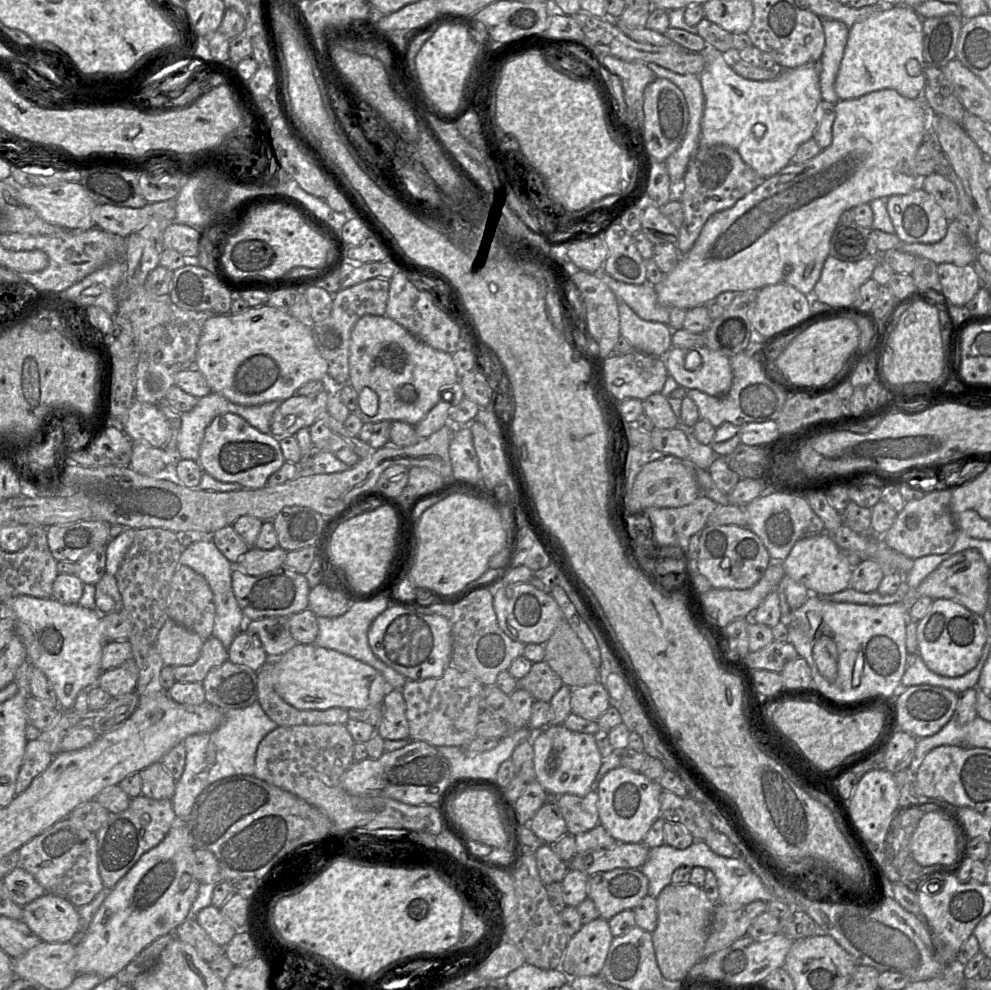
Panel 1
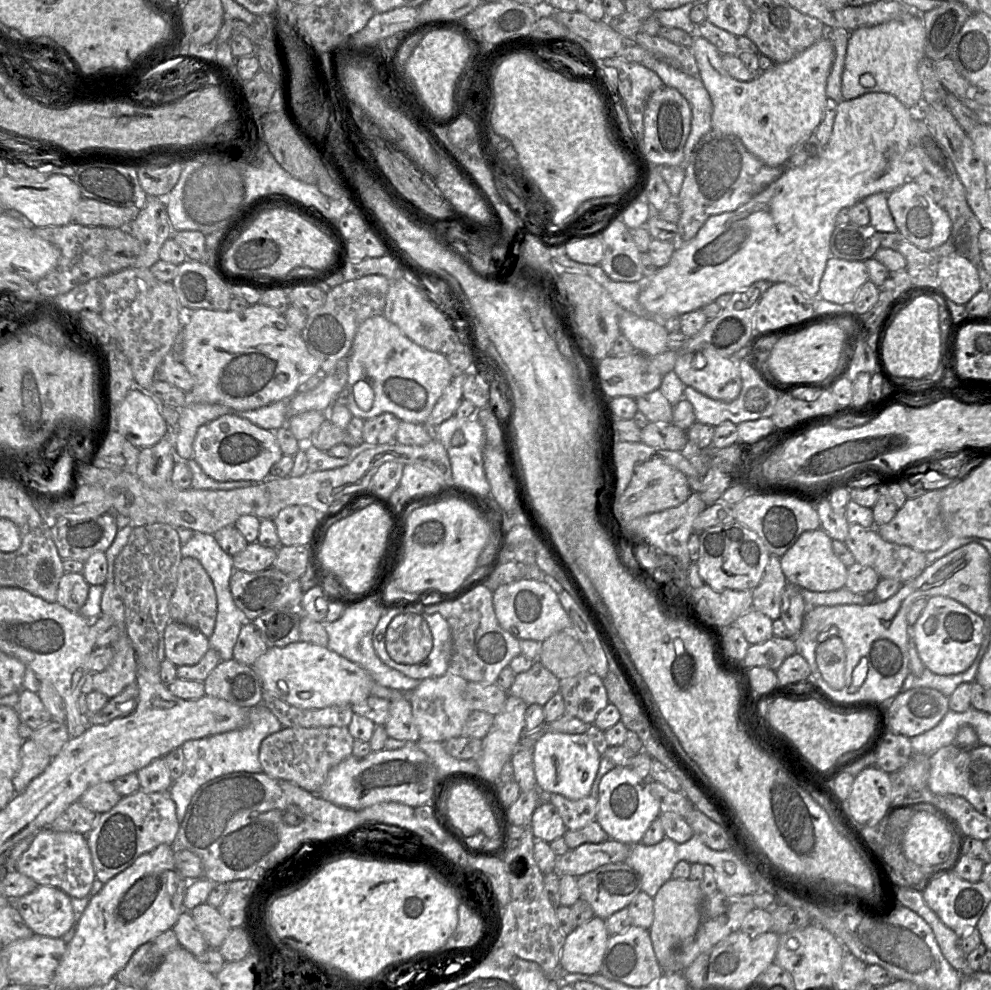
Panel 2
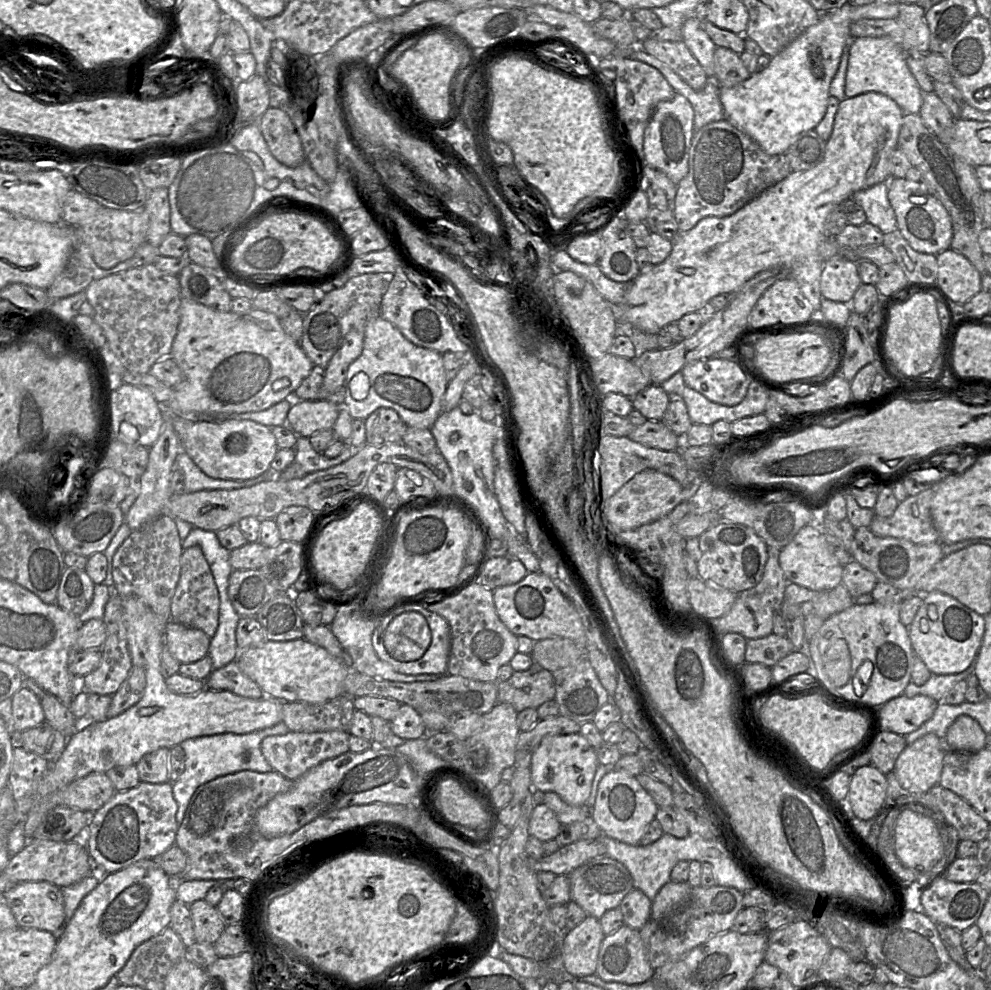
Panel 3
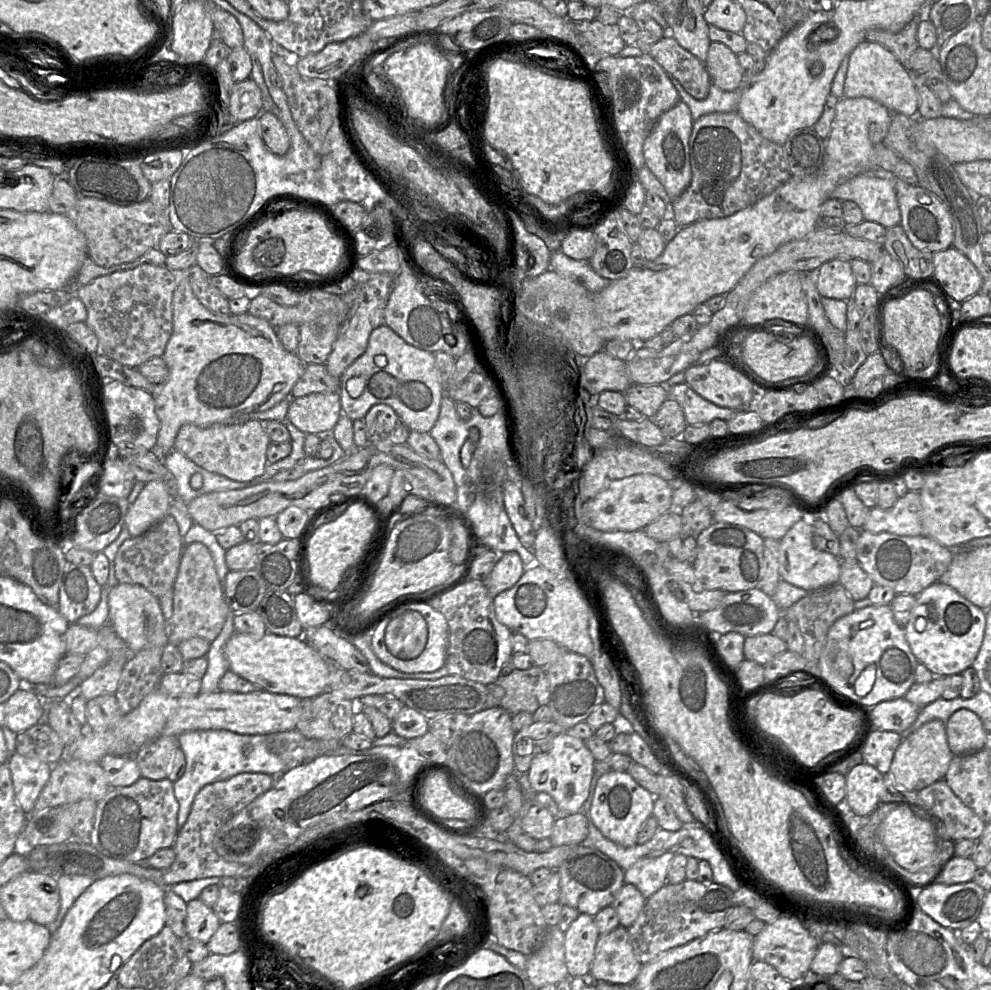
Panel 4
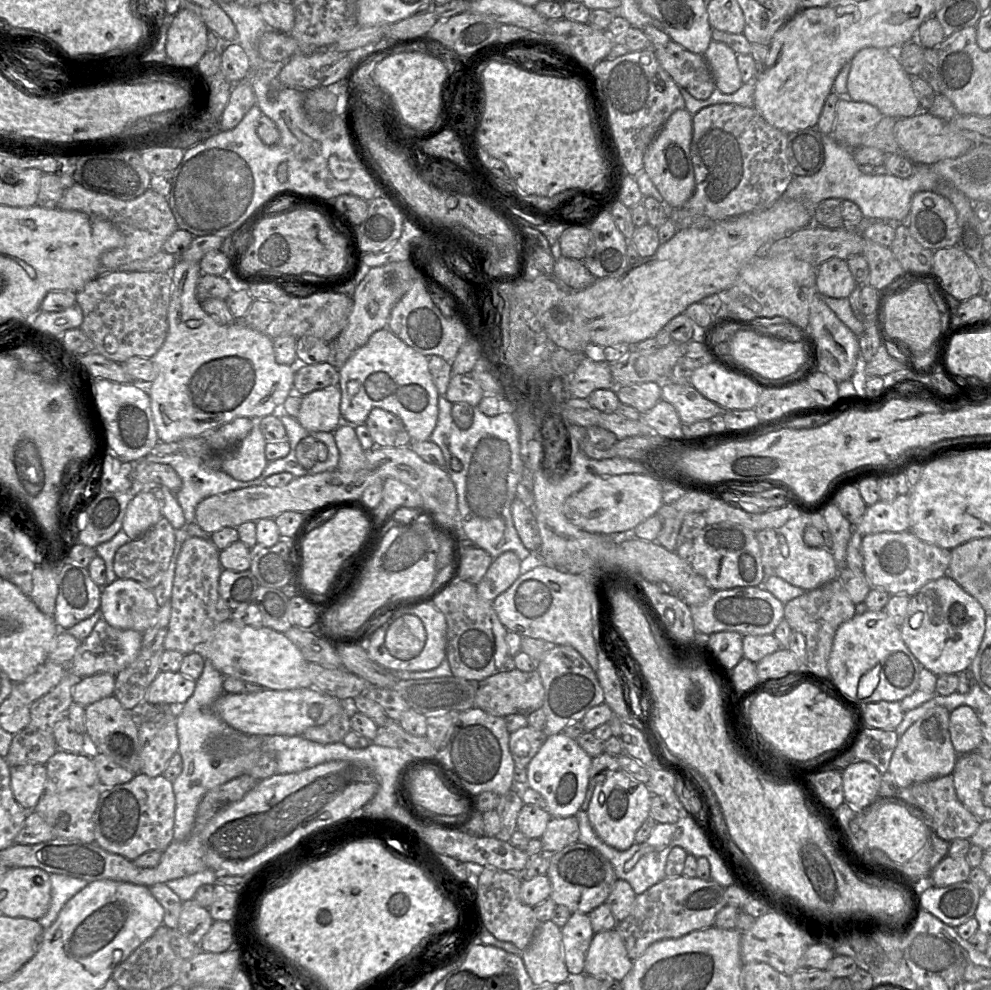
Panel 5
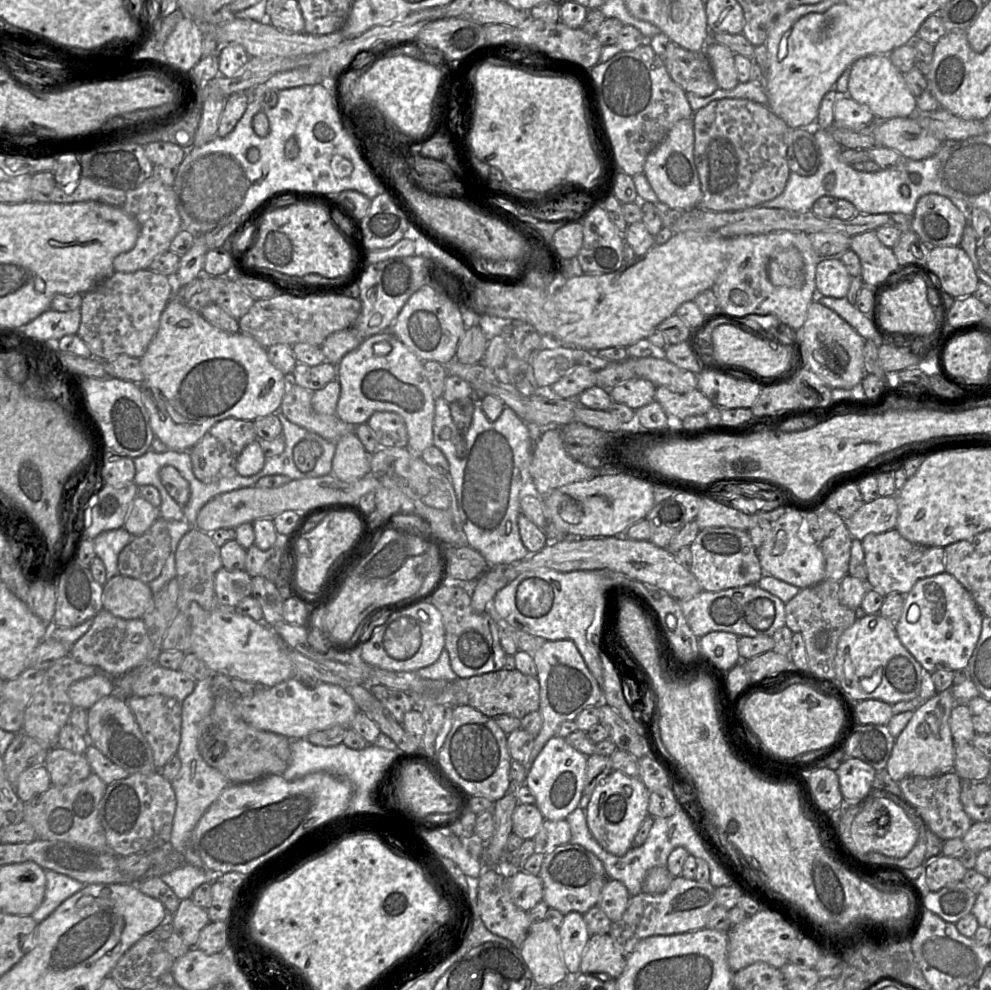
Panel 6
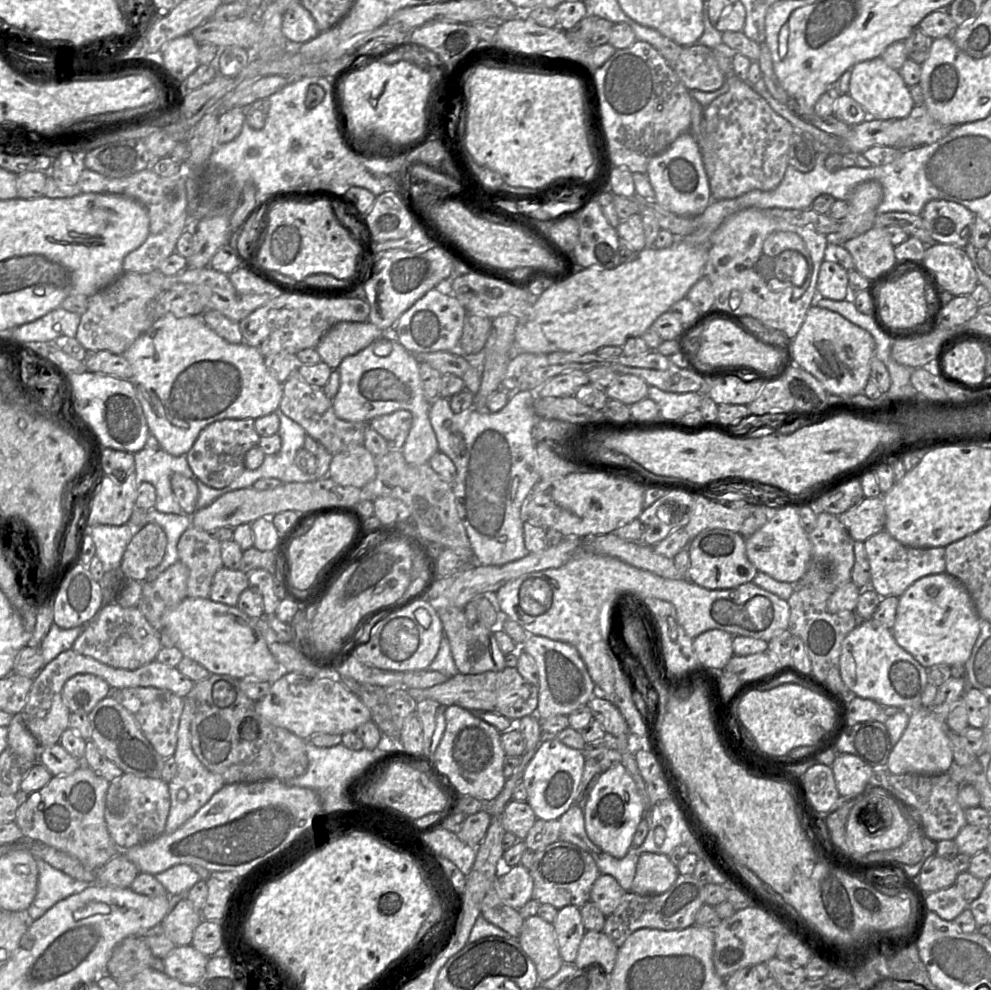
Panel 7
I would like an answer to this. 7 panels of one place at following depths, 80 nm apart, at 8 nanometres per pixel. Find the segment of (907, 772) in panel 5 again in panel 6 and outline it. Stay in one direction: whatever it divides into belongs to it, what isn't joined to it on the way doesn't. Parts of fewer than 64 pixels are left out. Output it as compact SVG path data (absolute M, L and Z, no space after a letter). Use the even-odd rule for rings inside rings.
M951 688L937 692L916 710L905 729L896 738L886 770L899 782L908 776L935 777L954 771L955 742L950 730L950 715L956 700Z

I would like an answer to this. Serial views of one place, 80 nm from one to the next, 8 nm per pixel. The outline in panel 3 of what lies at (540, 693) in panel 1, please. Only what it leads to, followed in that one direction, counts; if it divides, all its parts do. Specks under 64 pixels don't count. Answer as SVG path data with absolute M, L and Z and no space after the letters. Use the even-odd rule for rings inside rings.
M536 662L529 669L514 671L508 680L496 683L498 702L510 704L517 712L526 708L537 709L555 697L552 672Z

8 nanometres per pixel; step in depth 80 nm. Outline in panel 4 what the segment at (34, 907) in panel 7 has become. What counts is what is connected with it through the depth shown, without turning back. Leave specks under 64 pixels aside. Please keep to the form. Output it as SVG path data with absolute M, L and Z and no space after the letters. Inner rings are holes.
M58 875L56 880L60 895L60 910L56 920L46 926L51 935L58 930L66 913L78 897L95 881L84 875Z

